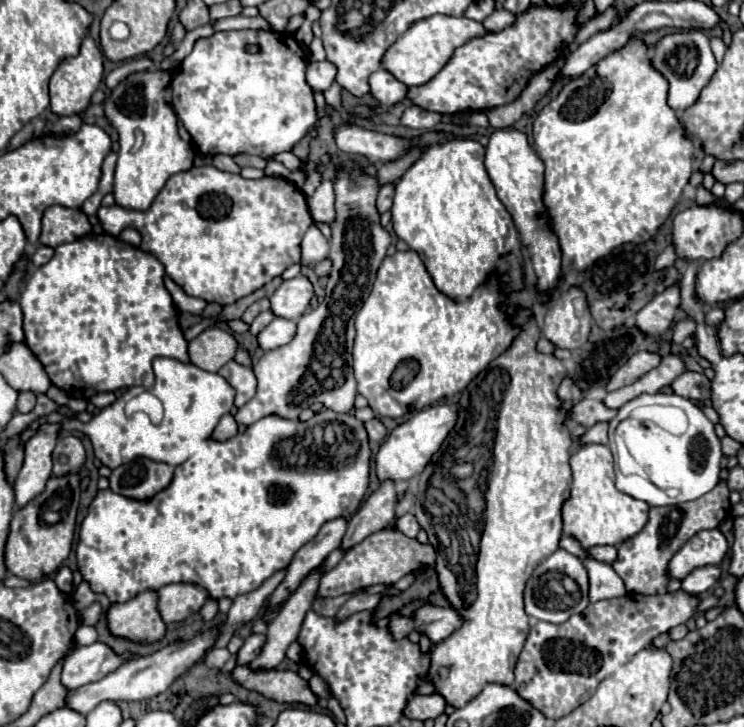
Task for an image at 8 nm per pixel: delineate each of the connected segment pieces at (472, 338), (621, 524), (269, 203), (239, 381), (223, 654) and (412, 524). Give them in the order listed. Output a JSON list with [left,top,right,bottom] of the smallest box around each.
[[353,250,549,418],[563,444,649,550],[97,166,313,306],[219,360,257,408],[205,648,231,668],[397,514,421,538]]

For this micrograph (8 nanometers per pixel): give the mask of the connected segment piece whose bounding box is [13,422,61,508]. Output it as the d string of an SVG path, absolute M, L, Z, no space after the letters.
M45 422L37 428L35 436L25 442L25 460L23 468L15 480L15 502L17 506L25 506L33 500L41 490L45 490L45 482L51 476L51 452L59 438L59 424Z

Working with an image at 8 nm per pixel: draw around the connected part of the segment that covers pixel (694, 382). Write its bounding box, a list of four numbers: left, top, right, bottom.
[671,372,711,402]

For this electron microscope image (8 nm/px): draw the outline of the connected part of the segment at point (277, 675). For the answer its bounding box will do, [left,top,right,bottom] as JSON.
[233,666,317,706]

